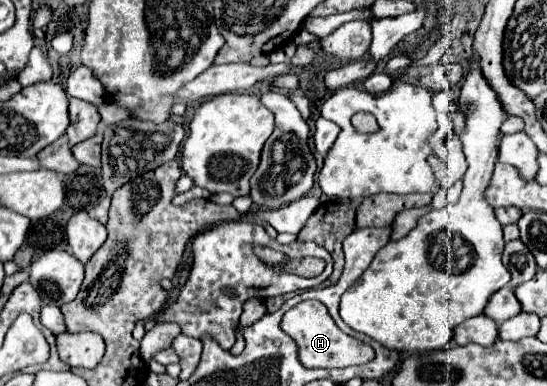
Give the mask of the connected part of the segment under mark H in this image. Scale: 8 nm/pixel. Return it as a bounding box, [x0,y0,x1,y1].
[281,301,375,369]

